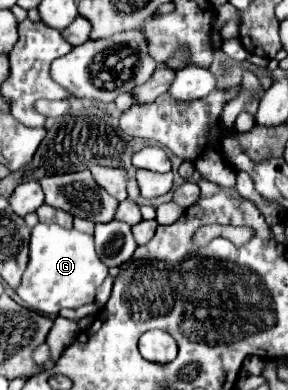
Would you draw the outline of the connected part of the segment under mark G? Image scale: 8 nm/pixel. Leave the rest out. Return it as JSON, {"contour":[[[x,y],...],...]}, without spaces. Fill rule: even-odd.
{"contour":[[[36,224],[34,230],[32,230],[32,238],[30,238],[30,260],[28,260],[26,272],[22,276],[22,282],[16,288],[16,294],[34,312],[54,318],[54,316],[58,316],[58,312],[62,308],[80,308],[84,304],[94,302],[96,290],[100,288],[100,284],[104,282],[106,276],[108,276],[108,266],[102,264],[102,260],[96,256],[92,236],[88,236],[84,232],[78,232],[74,228],[72,230],[60,228],[58,224]]]}

